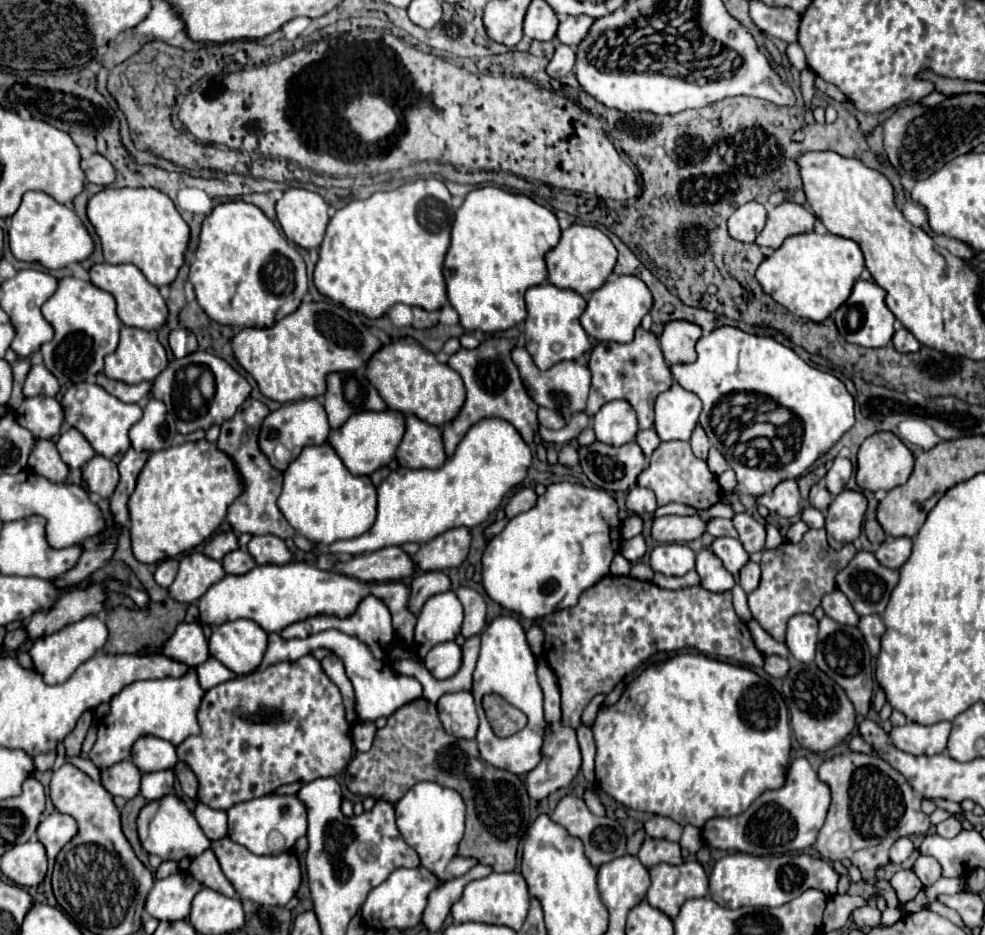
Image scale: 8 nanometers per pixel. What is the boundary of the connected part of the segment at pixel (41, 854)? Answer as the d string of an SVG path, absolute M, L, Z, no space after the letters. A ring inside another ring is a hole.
M35 839L23 845L13 845L1 857L1 871L17 885L23 887L39 885L47 873L45 847Z

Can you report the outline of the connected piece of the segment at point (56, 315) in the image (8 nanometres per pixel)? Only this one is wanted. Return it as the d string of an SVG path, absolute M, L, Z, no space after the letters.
M65 277L57 291L43 303L43 317L55 329L55 337L41 347L45 367L57 377L61 385L81 383L103 371L103 357L117 349L121 321L115 313L115 299L97 289L91 281Z

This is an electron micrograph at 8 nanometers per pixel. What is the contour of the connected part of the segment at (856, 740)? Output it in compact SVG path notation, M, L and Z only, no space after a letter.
M853 735L853 737L849 737L849 741L847 741L847 747L851 749L851 751L859 751L859 753L875 753L873 749L871 749L871 745L867 745L859 735Z

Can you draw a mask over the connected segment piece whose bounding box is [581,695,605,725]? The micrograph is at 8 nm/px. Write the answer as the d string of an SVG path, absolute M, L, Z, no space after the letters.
M605 695L593 697L593 701L591 701L591 703L585 707L585 711L583 711L583 717L581 717L583 723L587 723L587 725L593 723L593 719L595 719L595 715L597 715L597 707L603 703L603 699L605 699Z

